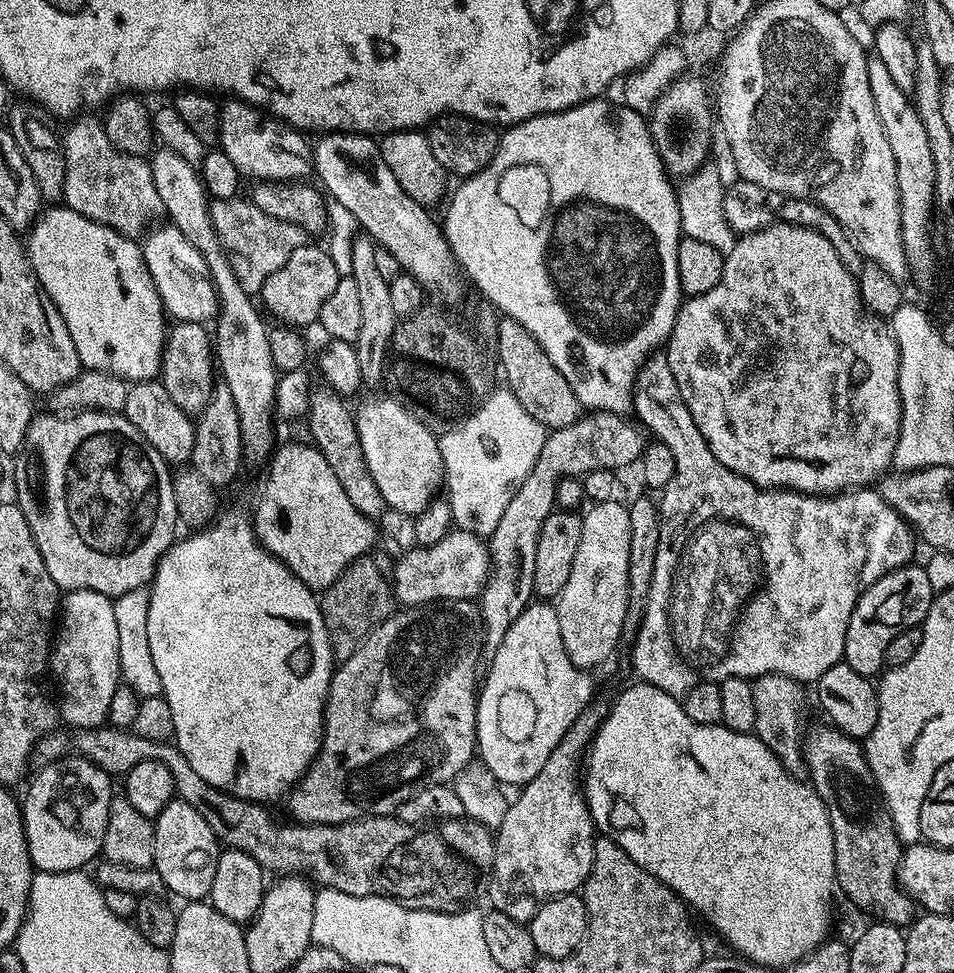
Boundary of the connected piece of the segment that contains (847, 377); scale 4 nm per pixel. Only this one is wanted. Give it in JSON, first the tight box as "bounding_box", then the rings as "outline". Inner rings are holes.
{"bounding_box":[666,222,902,494],"outline":[[[777,222],[777,224],[772,223],[765,223],[763,228],[743,233],[737,239],[734,250],[730,250],[730,254],[724,258],[722,278],[718,278],[718,286],[714,286],[714,290],[706,290],[706,294],[689,296],[681,303],[680,313],[676,315],[676,321],[674,322],[674,330],[666,341],[666,355],[670,362],[670,370],[674,370],[674,382],[678,382],[678,390],[682,394],[682,402],[686,402],[686,406],[690,410],[690,414],[702,434],[702,438],[706,438],[706,442],[710,446],[714,458],[718,458],[718,462],[722,462],[722,466],[734,470],[734,474],[738,474],[742,478],[754,482],[759,488],[782,488],[809,494],[839,494],[849,490],[875,485],[893,467],[894,446],[900,437],[900,423],[902,422],[902,402],[900,401],[900,391],[898,390],[898,350],[900,347],[892,336],[891,327],[881,317],[865,309],[862,298],[860,297],[860,282],[857,273],[846,270],[846,266],[840,261],[838,254],[834,250],[834,246],[830,246],[830,242],[824,235],[820,232],[815,232],[813,228],[803,228],[797,224],[786,224],[783,222]]]}

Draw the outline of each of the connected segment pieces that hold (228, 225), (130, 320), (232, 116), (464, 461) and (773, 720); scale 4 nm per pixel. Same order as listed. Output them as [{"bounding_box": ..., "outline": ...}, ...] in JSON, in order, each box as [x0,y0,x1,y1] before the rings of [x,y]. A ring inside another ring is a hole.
[{"bounding_box":[208,199,306,297],"outline":[[[251,199],[212,200],[208,209],[220,245],[238,276],[238,283],[250,297],[255,297],[262,290],[266,278],[270,278],[274,270],[279,270],[286,263],[286,258],[306,242],[306,234],[301,228],[290,222],[278,222],[278,218],[270,218],[270,214],[262,214]]]},{"bounding_box":[26,206,166,382],"outline":[[[48,206],[36,217],[35,224],[32,225],[26,236],[26,251],[28,261],[32,263],[32,272],[40,282],[40,287],[44,289],[44,295],[51,300],[53,306],[62,314],[66,322],[66,330],[70,330],[70,338],[74,338],[74,350],[78,350],[78,358],[85,369],[93,368],[99,372],[109,372],[115,376],[120,376],[129,382],[139,382],[142,380],[155,380],[160,375],[160,354],[164,351],[164,337],[166,335],[166,313],[164,303],[160,301],[158,290],[150,278],[150,270],[146,270],[146,262],[141,245],[135,239],[118,234],[101,224],[95,224],[90,218],[70,210],[66,206]]]},{"bounding_box":[218,98,314,182],"outline":[[[228,98],[219,105],[220,112],[220,138],[218,141],[219,151],[225,152],[230,157],[230,162],[234,162],[234,166],[238,166],[241,177],[247,178],[249,176],[249,181],[252,182],[300,182],[305,178],[311,177],[313,175],[314,169],[312,166],[312,149],[310,147],[309,141],[307,140],[305,133],[292,128],[290,125],[285,124],[282,120],[277,120],[275,118],[269,118],[261,109],[256,108],[253,104],[247,104],[245,100],[237,100],[235,98]]]},{"bounding_box":[439,390,546,538],"outline":[[[501,390],[494,396],[463,421],[464,428],[449,427],[445,436],[439,437],[444,463],[442,484],[445,489],[448,487],[446,501],[452,511],[452,524],[459,531],[473,532],[481,538],[491,536],[494,526],[498,526],[498,518],[510,506],[510,498],[514,498],[518,486],[538,462],[546,435],[544,425],[526,414],[526,406],[512,392]]]},{"bounding_box":[752,672,808,782],"outline":[[[767,672],[752,680],[754,690],[754,734],[784,764],[784,769],[801,782],[808,780],[808,767],[804,761],[800,707],[804,704],[804,692],[799,680],[792,680],[777,672]]]}]

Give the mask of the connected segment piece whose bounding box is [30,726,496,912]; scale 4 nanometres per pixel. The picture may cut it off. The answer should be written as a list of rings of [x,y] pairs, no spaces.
[[[101,726],[98,728],[78,728],[75,730],[53,730],[46,733],[38,741],[31,754],[30,764],[33,769],[39,770],[50,766],[63,756],[73,754],[86,758],[90,763],[97,764],[103,772],[111,776],[124,776],[139,762],[160,761],[174,774],[176,796],[190,802],[202,818],[214,830],[217,840],[225,849],[244,851],[258,862],[265,873],[275,874],[303,874],[309,881],[315,882],[320,888],[342,890],[342,894],[355,896],[385,896],[397,900],[408,908],[425,908],[428,912],[458,912],[465,907],[464,900],[472,900],[476,891],[481,891],[482,885],[489,879],[496,841],[493,829],[480,825],[469,818],[458,820],[442,820],[431,826],[417,826],[405,824],[395,815],[391,816],[364,816],[360,820],[351,820],[345,824],[298,824],[287,822],[279,824],[272,820],[269,810],[255,800],[243,800],[237,796],[226,794],[206,782],[206,778],[196,773],[194,766],[186,762],[180,749],[172,742],[153,742],[131,729]]]

